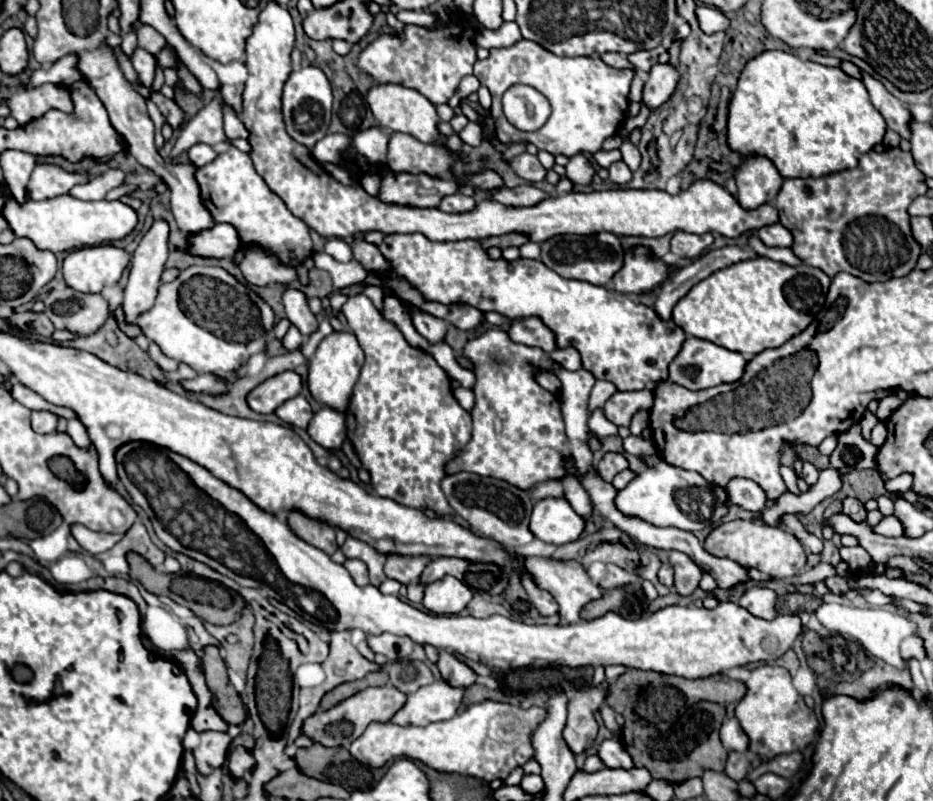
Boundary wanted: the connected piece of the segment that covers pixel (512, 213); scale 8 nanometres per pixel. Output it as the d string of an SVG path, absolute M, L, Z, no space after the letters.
M276 2L260 12L260 20L254 26L252 36L246 42L246 68L248 80L242 94L242 114L246 130L250 132L250 158L256 172L264 178L268 188L280 196L286 208L300 218L308 228L318 232L322 238L348 238L356 234L366 234L380 230L384 234L396 232L418 232L432 242L452 242L452 240L486 240L490 236L502 236L508 232L528 234L532 242L544 242L558 234L598 234L612 232L622 236L664 236L668 232L684 230L692 234L718 232L728 238L736 238L746 230L758 230L768 224L778 222L778 212L764 204L756 210L744 210L738 200L726 192L726 188L710 182L698 180L688 190L672 196L664 190L604 190L592 194L564 194L550 196L532 208L512 208L500 202L482 200L476 202L474 210L466 214L450 214L440 208L434 210L414 210L412 206L390 206L378 202L362 190L360 184L344 186L332 178L314 160L310 150L286 134L282 122L282 86L292 72L290 52L294 48L294 22L286 8Z

